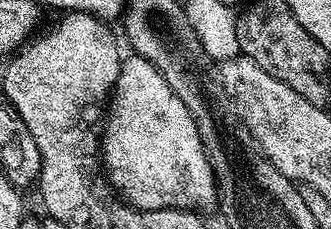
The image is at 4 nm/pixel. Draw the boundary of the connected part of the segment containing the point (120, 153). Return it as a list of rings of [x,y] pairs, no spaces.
[[[134,52],[128,55],[120,61],[115,89],[109,99],[109,117],[101,130],[101,162],[111,189],[138,210],[207,212],[216,205],[217,183],[195,117],[153,63]]]

